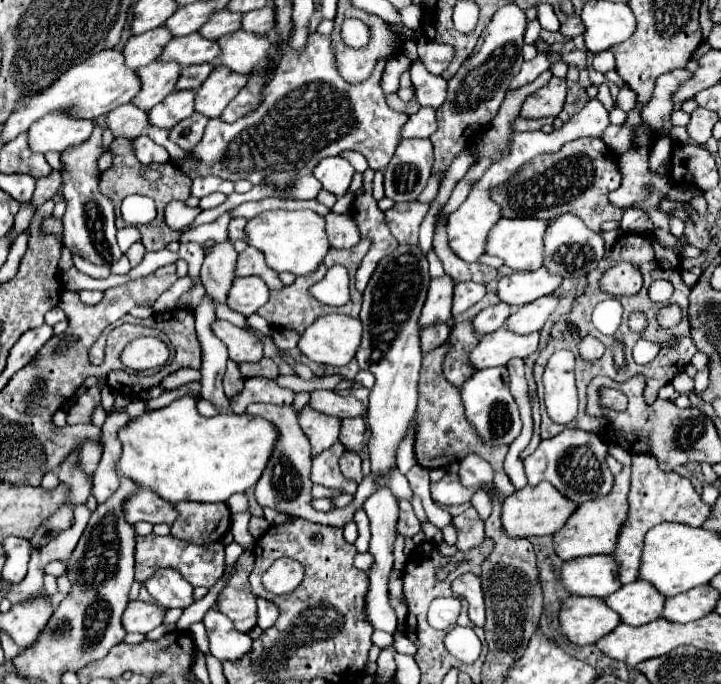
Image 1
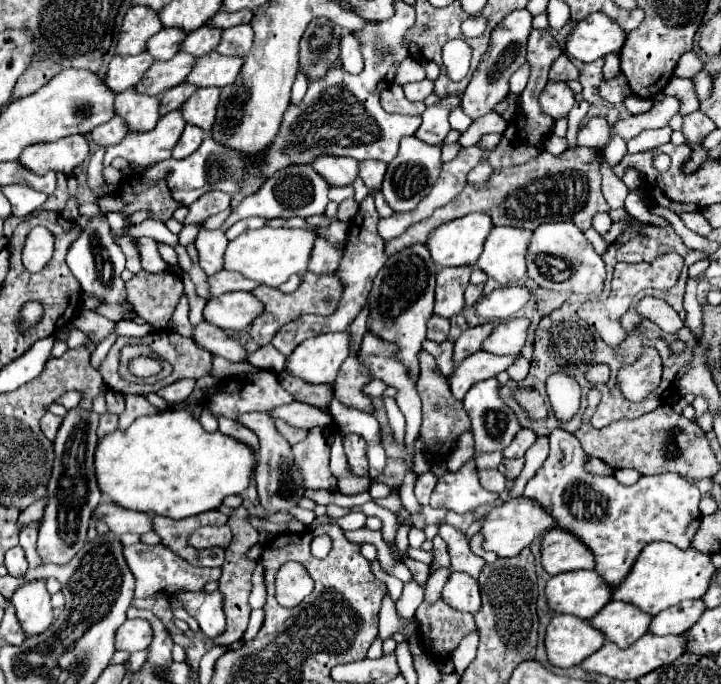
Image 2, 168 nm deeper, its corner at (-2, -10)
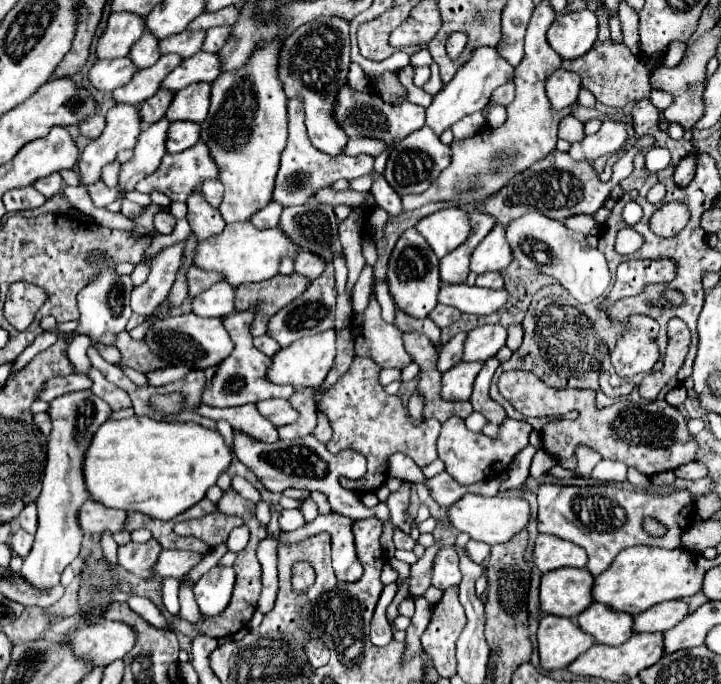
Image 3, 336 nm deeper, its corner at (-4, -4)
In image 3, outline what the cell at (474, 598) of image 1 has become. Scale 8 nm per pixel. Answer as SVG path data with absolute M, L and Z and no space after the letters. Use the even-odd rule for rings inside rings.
M446 546L438 552L434 560L434 574L432 574L432 586L446 590L454 588L462 582L462 574L458 568L458 554L454 546Z

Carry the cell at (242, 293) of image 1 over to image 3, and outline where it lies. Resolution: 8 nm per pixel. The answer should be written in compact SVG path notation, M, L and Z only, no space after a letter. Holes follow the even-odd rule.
M218 282L200 296L194 298L194 314L206 318L224 318L234 312L234 286L226 282Z

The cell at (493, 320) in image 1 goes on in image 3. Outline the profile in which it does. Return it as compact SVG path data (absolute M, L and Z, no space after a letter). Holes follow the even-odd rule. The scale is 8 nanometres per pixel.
M458 332L448 344L444 344L440 348L440 356L438 356L438 370L446 372L452 366L456 366L462 360L462 352L464 352L464 342L466 342L468 332Z

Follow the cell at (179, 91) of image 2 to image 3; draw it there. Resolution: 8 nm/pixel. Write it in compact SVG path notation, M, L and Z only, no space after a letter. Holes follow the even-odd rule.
M164 88L158 90L150 100L146 100L146 102L140 104L142 120L144 120L146 124L154 124L154 122L158 122L160 118L164 118L164 114L166 114L172 98L174 98L174 92L172 92L172 90L164 90Z

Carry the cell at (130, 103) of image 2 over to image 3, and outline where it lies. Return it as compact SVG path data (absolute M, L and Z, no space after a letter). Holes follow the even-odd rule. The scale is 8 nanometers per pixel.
M114 104L106 114L106 122L102 136L92 140L80 154L78 168L84 186L96 182L102 166L114 162L120 150L134 148L142 132L142 116L132 104Z

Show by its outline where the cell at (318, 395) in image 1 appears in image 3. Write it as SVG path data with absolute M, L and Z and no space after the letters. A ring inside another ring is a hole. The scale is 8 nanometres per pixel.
M282 398L262 400L256 406L258 406L258 410L260 410L262 416L266 416L268 420L272 420L274 426L292 424L292 422L298 420L298 410L294 410L288 400L282 400Z

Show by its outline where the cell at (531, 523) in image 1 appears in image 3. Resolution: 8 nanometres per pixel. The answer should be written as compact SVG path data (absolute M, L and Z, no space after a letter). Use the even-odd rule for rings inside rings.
M466 494L462 500L458 500L456 504L450 506L448 514L450 514L450 522L454 524L454 528L458 528L460 532L470 534L470 538L486 542L490 546L506 544L520 530L526 530L526 526L530 522L530 506L524 498L498 498L498 496L486 498L486 496L478 496L478 494Z

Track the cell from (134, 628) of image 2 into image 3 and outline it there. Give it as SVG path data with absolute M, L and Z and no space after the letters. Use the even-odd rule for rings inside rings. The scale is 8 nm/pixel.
M102 620L94 626L84 626L70 634L66 640L74 644L76 656L90 660L94 666L108 666L126 656L136 642L138 634L124 622Z

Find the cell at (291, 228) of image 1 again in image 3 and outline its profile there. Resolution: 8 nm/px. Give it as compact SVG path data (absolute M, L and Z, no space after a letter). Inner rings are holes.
M250 222L228 224L218 236L218 240L210 240L210 244L198 244L194 264L204 270L214 270L226 276L226 282L232 286L240 286L246 282L264 282L278 274L282 258L294 258L302 248L286 236L278 226L260 230Z

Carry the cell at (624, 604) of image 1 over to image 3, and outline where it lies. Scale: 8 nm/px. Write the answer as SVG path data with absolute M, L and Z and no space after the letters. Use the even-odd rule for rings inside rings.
M590 604L578 618L576 624L592 634L598 642L608 644L608 646L620 646L624 644L632 634L634 626L634 616L628 612L618 612L612 610L606 604Z

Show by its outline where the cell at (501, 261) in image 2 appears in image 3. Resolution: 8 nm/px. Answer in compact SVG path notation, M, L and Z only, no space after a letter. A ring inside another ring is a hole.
M496 224L490 234L474 250L470 270L476 274L484 272L502 272L512 262L512 248L506 240L506 228Z

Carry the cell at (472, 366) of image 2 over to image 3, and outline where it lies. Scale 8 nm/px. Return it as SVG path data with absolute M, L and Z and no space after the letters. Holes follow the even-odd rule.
M458 362L446 374L442 374L442 398L444 400L468 400L472 394L474 378L478 376L482 362Z

